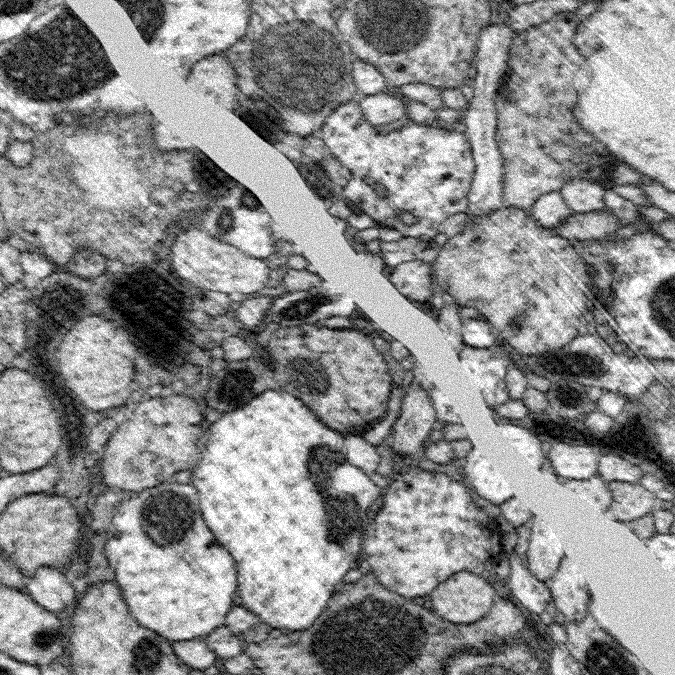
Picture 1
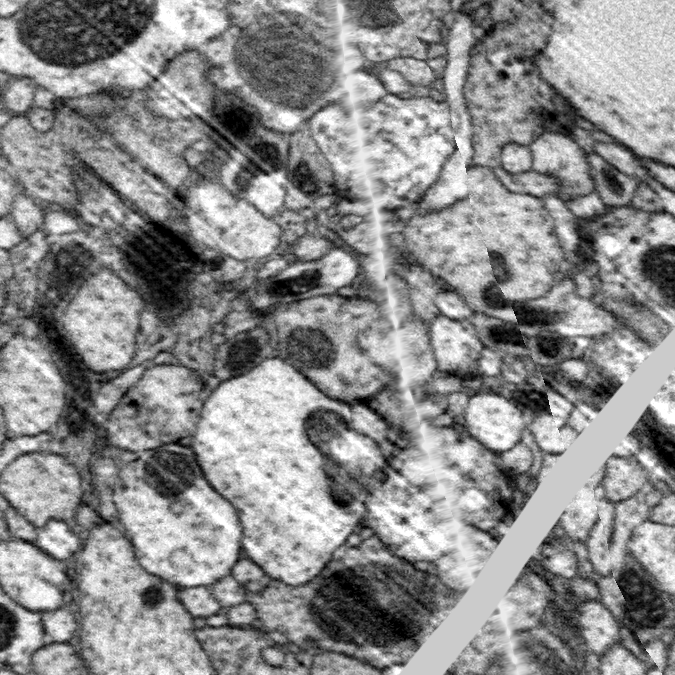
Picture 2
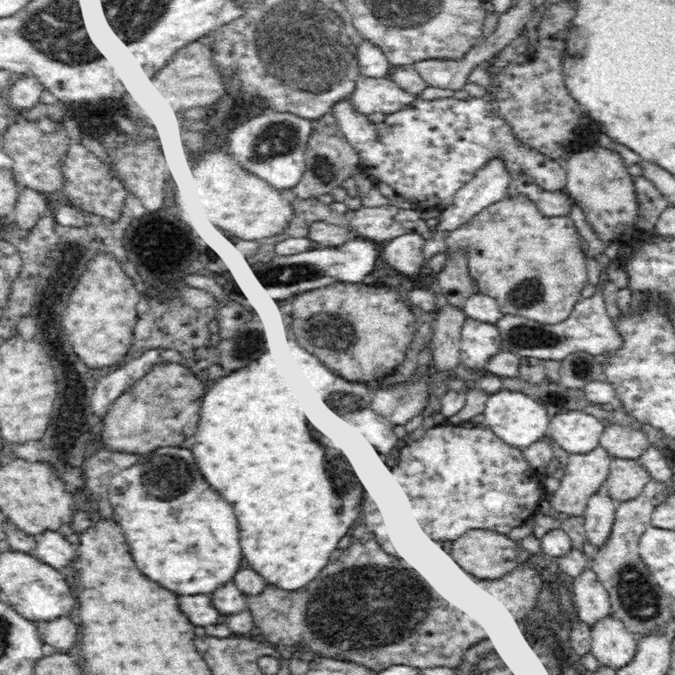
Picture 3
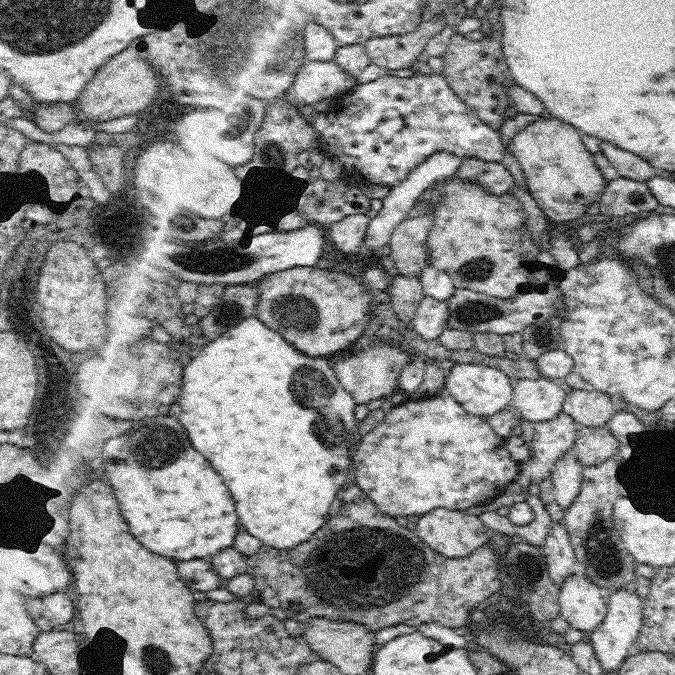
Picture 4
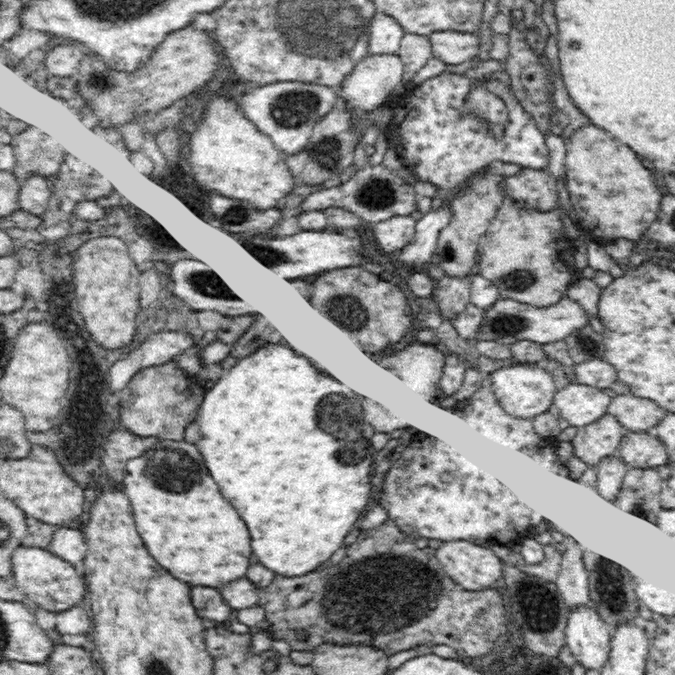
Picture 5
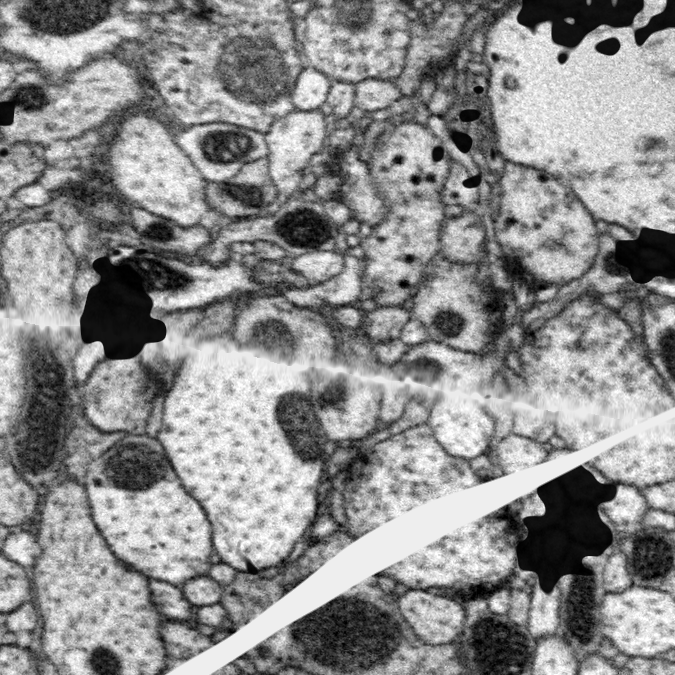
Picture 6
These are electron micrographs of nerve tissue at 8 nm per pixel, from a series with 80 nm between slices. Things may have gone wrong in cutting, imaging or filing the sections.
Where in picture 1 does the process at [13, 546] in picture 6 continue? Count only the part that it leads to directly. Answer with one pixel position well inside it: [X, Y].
[53, 590]

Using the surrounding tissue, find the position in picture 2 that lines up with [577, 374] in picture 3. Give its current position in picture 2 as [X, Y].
[547, 352]

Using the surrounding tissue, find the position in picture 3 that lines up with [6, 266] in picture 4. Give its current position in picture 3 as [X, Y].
[40, 273]

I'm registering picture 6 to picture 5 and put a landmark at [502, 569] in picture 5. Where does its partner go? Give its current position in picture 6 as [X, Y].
[469, 616]

